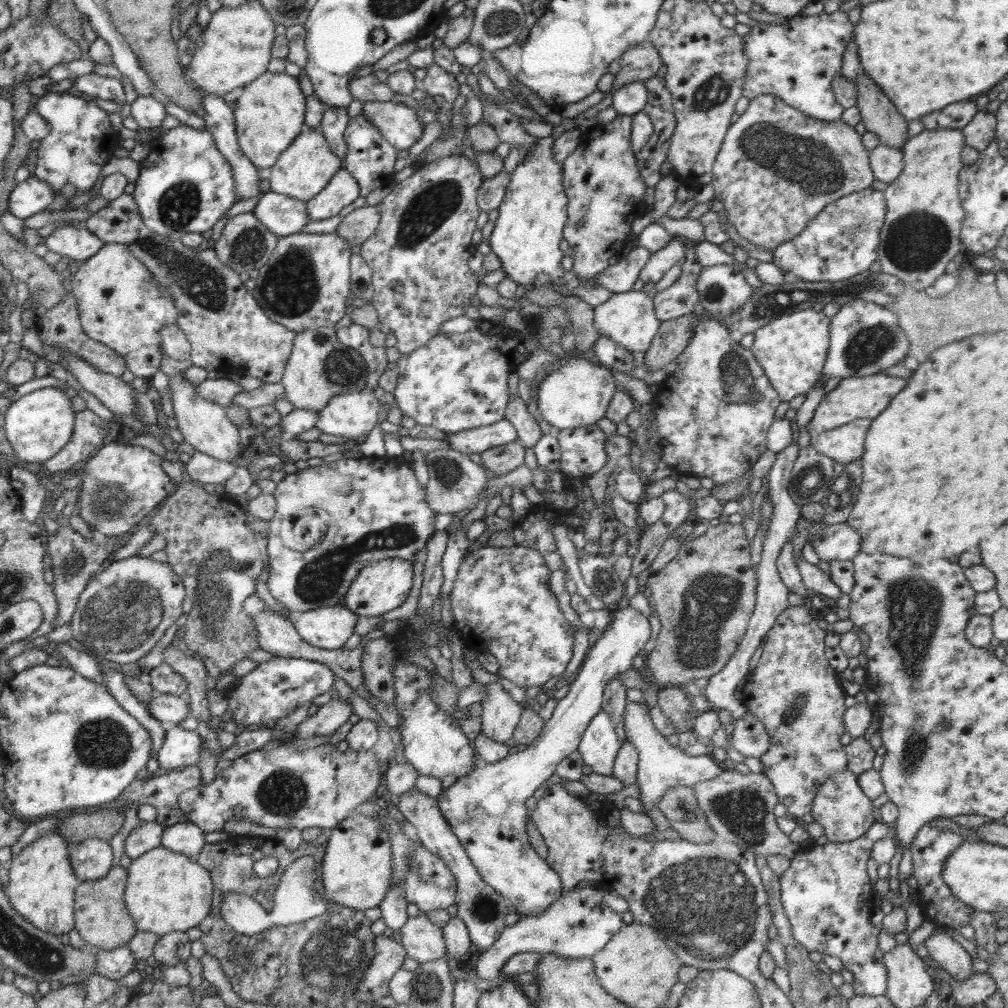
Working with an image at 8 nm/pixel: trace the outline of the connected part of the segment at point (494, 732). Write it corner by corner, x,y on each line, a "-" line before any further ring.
488,684
484,688
486,697
481,703
481,732
492,740
510,743
523,706
515,702
500,684

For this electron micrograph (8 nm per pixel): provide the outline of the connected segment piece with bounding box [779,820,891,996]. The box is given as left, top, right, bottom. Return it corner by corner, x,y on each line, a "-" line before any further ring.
874,821
873,825
856,840
826,843
801,849
789,860
790,866
779,876
781,902
791,924
793,937
809,952
821,952
840,958
843,968
852,972
852,986
855,996
882,996
887,989
887,968
883,952
878,947
879,929
870,922
877,908
871,888
872,883
866,872
866,862
871,857
874,843
891,835
890,824

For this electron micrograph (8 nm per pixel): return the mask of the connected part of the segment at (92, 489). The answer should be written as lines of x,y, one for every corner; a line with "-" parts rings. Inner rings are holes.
116,441
102,445
94,456
70,472
80,474
82,487
75,508
82,520
109,536
121,537
137,529
139,522
149,518
156,505
176,487
162,469
163,459
139,445

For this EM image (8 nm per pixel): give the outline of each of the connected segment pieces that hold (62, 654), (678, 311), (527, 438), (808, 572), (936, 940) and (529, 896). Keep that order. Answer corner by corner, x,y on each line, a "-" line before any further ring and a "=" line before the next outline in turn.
62,642
60,644
48,645
49,653
57,656
60,660
64,659
70,664
70,669
80,674
98,685
104,687
104,680
102,680
102,668
100,661
87,652
80,652
80,650
74,650
71,648
68,642
=
687,239
686,258
682,262
680,278
669,288
658,292
653,298
656,316
660,322
692,313
699,308
696,282
704,270
695,255
696,243
=
509,393
508,404
503,419
512,424
519,436
518,442
526,448
532,448
542,438
542,430
535,418
528,412
520,395
=
802,557
796,559
795,562
801,574
802,585
804,584
804,586
806,586
813,599
827,596
828,598
837,600
838,596
844,594
844,592
834,584
830,575
824,573
816,565
808,563
808,561
=
948,932
930,935
924,945
933,964
945,969
954,980
966,980
976,972
966,949
957,942
957,939
952,939
=
629,604
616,606
612,614
610,626
602,631
602,636
587,652
570,691
558,700
552,716
528,747
522,752
511,752
499,762
480,763
470,774
458,777
437,798
442,816
462,843
478,874
488,886
510,901
521,916
543,913
564,891
558,873
529,843
526,800
555,774
562,760
577,750
582,733
601,711
604,687
613,676
631,669
634,658
651,638
648,617

